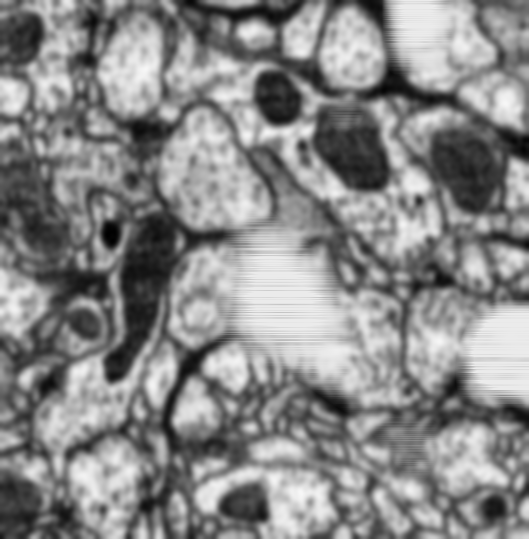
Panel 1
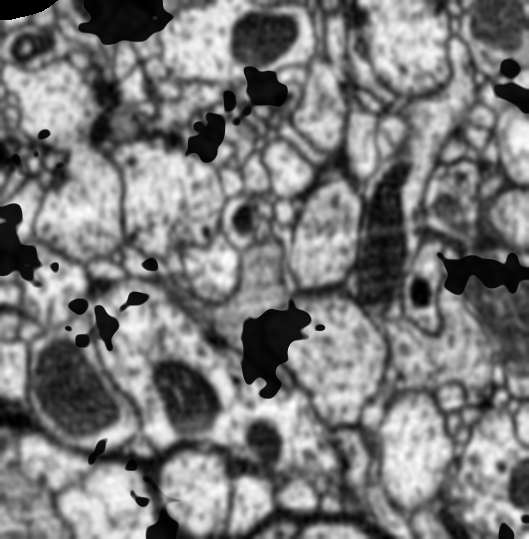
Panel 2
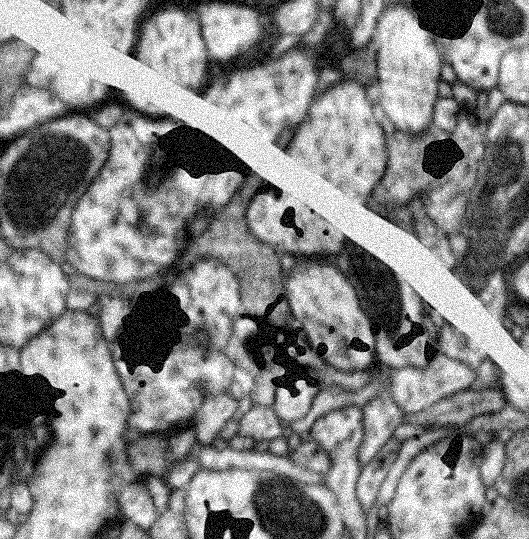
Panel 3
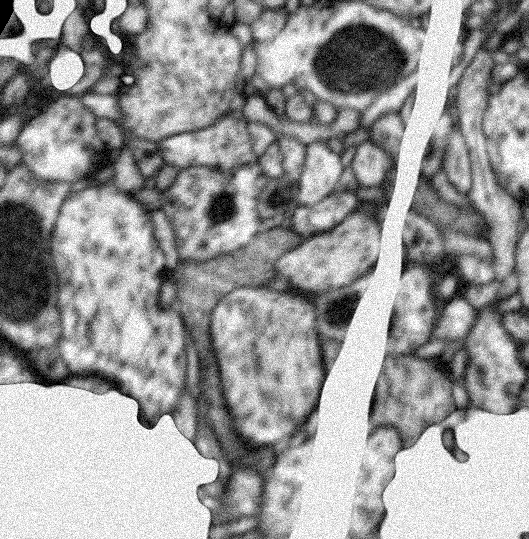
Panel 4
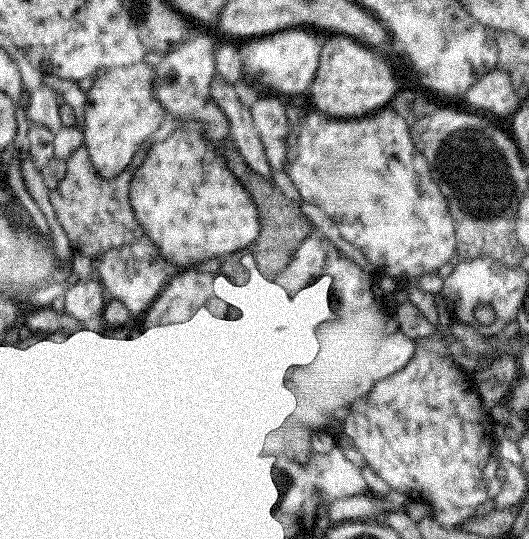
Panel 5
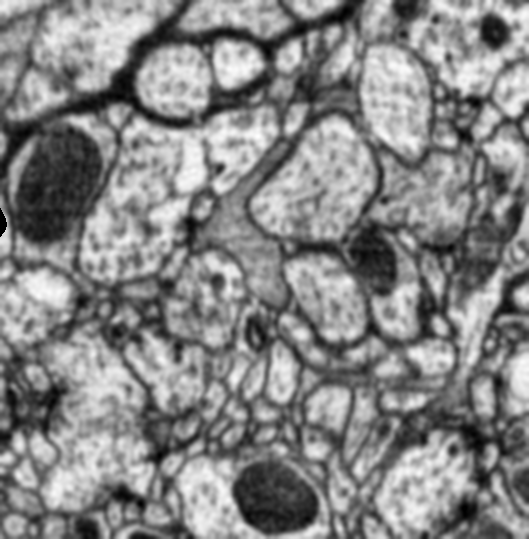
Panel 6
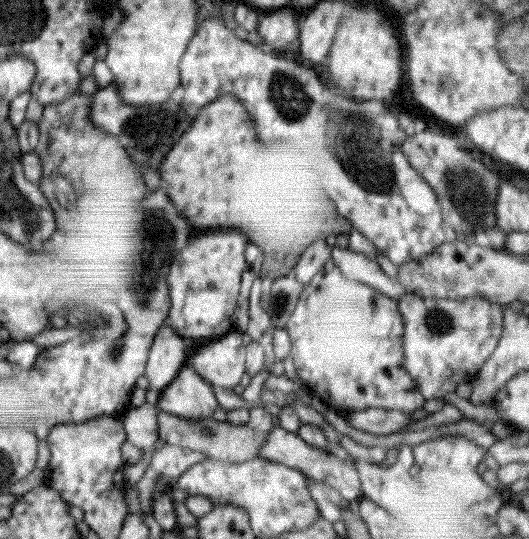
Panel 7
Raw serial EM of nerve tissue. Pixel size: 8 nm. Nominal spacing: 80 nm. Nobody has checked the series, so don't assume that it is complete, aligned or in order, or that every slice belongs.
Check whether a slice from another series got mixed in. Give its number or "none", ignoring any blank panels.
none

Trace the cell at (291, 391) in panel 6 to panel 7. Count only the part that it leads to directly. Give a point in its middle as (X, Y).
(223, 362)

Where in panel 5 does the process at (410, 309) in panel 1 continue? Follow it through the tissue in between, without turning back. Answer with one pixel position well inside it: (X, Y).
(424, 431)

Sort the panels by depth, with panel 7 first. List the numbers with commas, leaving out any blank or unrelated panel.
7, 1, 2, 3, 6, 4, 5

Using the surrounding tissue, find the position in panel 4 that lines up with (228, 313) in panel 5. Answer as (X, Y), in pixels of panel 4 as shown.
(303, 240)

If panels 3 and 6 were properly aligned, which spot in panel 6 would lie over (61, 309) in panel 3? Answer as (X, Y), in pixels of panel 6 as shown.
(72, 314)

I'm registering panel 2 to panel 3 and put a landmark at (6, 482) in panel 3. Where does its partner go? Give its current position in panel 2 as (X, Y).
(0, 134)

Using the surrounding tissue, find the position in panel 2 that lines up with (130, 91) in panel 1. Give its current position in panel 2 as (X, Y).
(412, 437)

